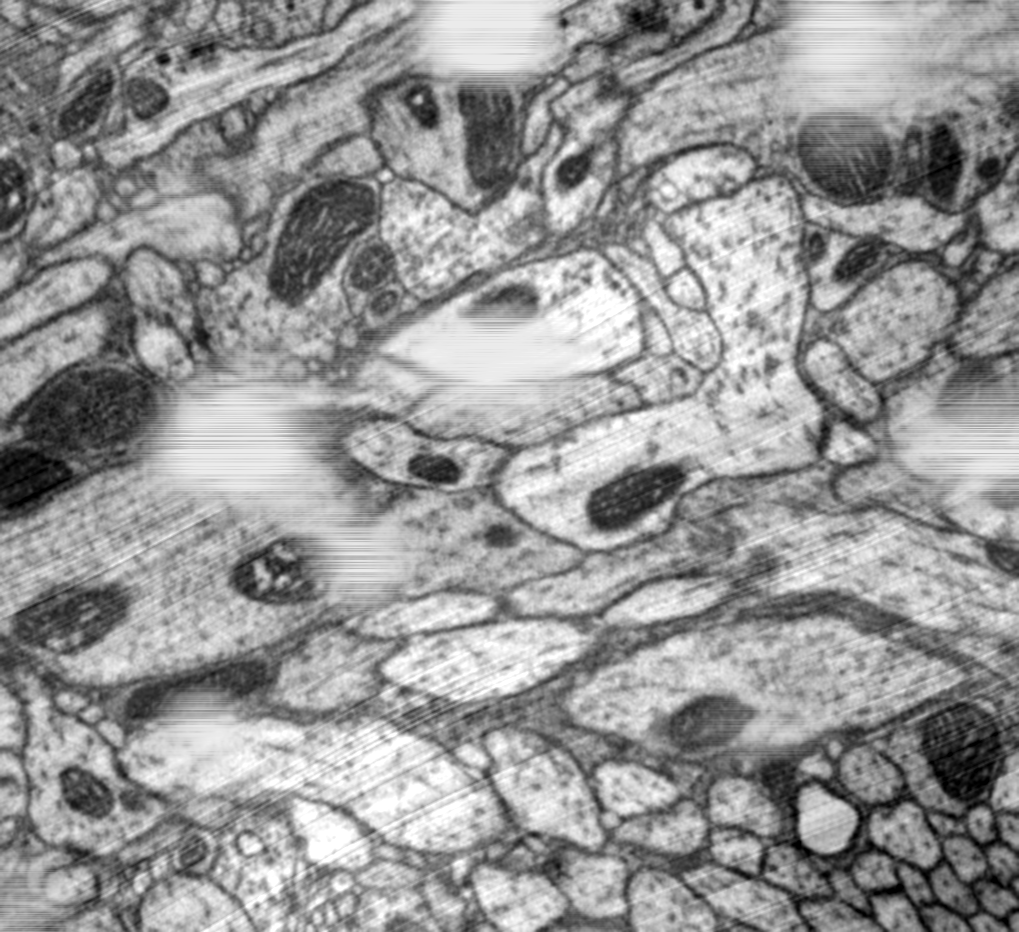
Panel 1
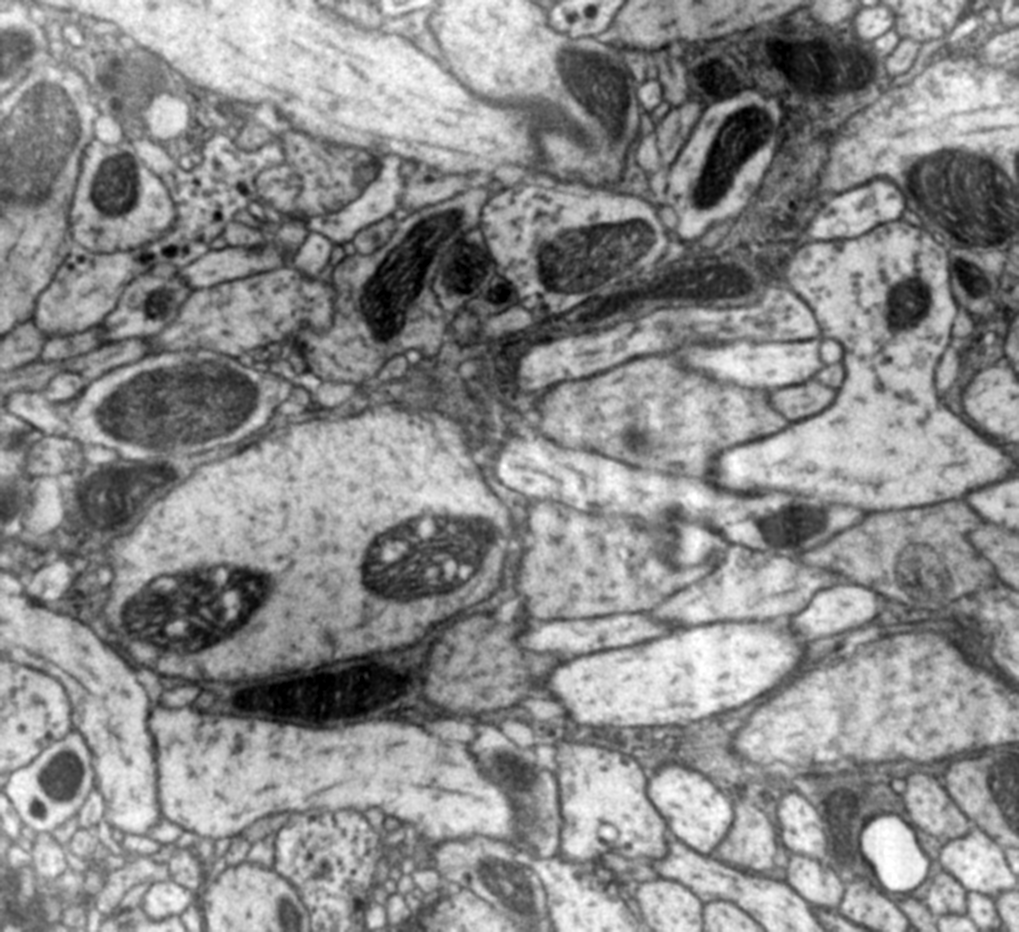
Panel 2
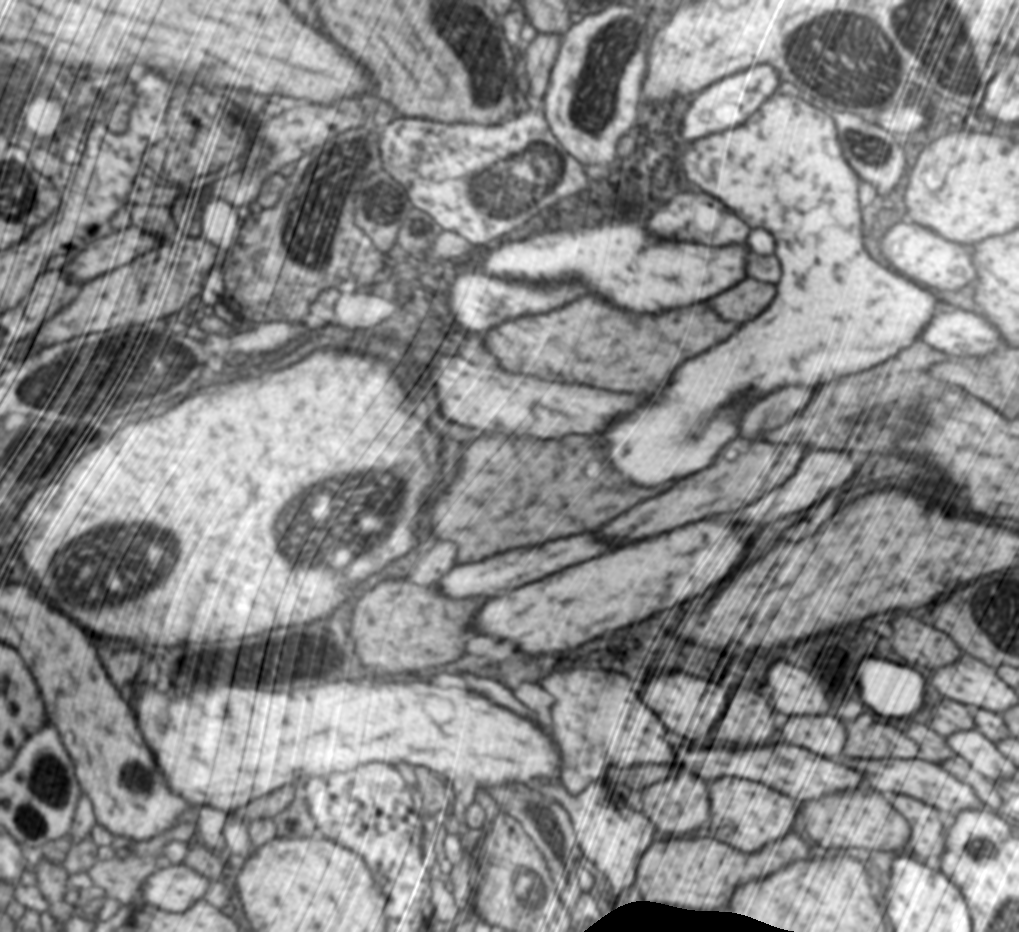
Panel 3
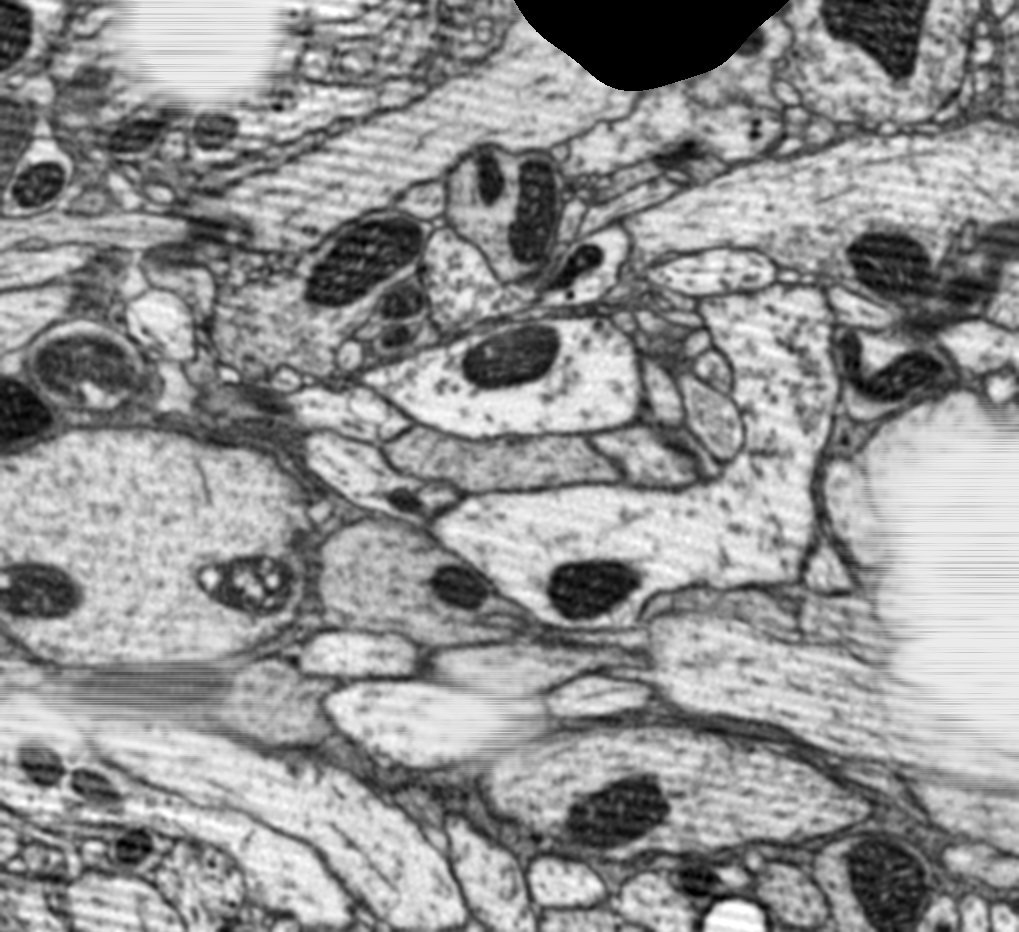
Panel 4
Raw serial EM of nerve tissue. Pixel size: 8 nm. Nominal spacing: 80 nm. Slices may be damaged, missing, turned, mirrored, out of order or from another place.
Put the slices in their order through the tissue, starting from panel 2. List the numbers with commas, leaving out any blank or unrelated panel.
2, 3, 1, 4

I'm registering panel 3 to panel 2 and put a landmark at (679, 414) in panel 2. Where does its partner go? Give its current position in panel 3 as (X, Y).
(655, 337)

